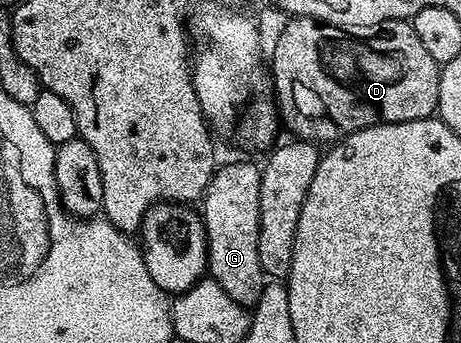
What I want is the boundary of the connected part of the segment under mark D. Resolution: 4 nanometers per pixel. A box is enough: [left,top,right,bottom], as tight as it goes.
[272,16,442,132]

